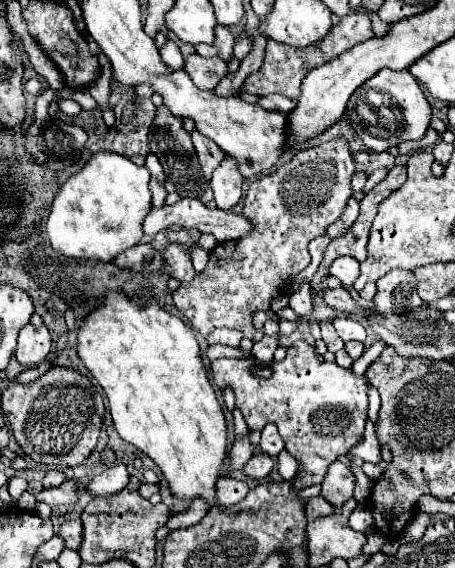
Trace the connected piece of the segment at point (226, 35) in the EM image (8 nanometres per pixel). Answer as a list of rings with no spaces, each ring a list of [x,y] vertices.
[[[217,26],[217,30],[215,30],[215,44],[213,44],[213,46],[209,46],[209,44],[199,44],[195,50],[197,50],[201,56],[205,56],[205,58],[219,56],[219,58],[223,58],[225,62],[229,62],[229,60],[233,58],[233,56],[231,56],[233,46],[235,46],[235,36],[233,36],[233,32],[231,32],[229,28],[225,28],[225,26]]]

